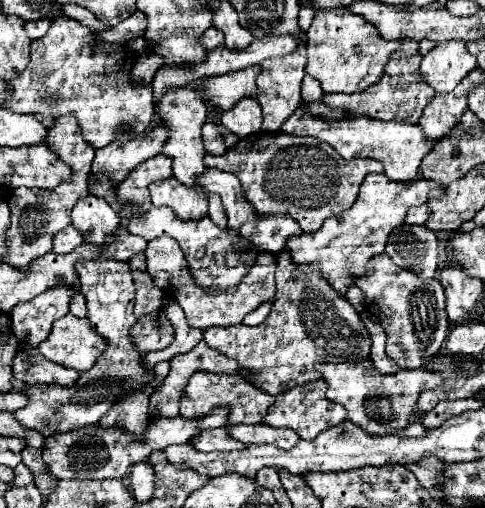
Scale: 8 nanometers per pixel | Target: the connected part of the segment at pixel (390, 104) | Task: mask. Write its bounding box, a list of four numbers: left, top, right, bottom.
[323,43,435,123]

